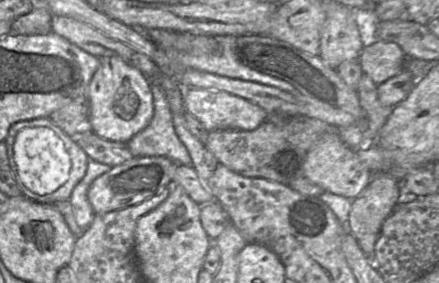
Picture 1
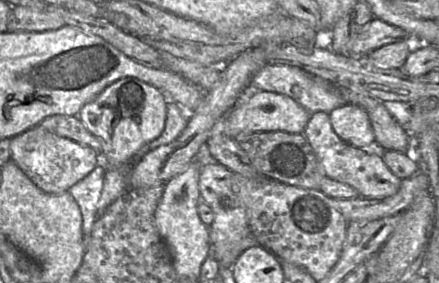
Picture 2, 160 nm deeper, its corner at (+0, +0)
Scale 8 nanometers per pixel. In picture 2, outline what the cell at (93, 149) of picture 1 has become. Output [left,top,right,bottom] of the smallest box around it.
[39,115,102,161]

